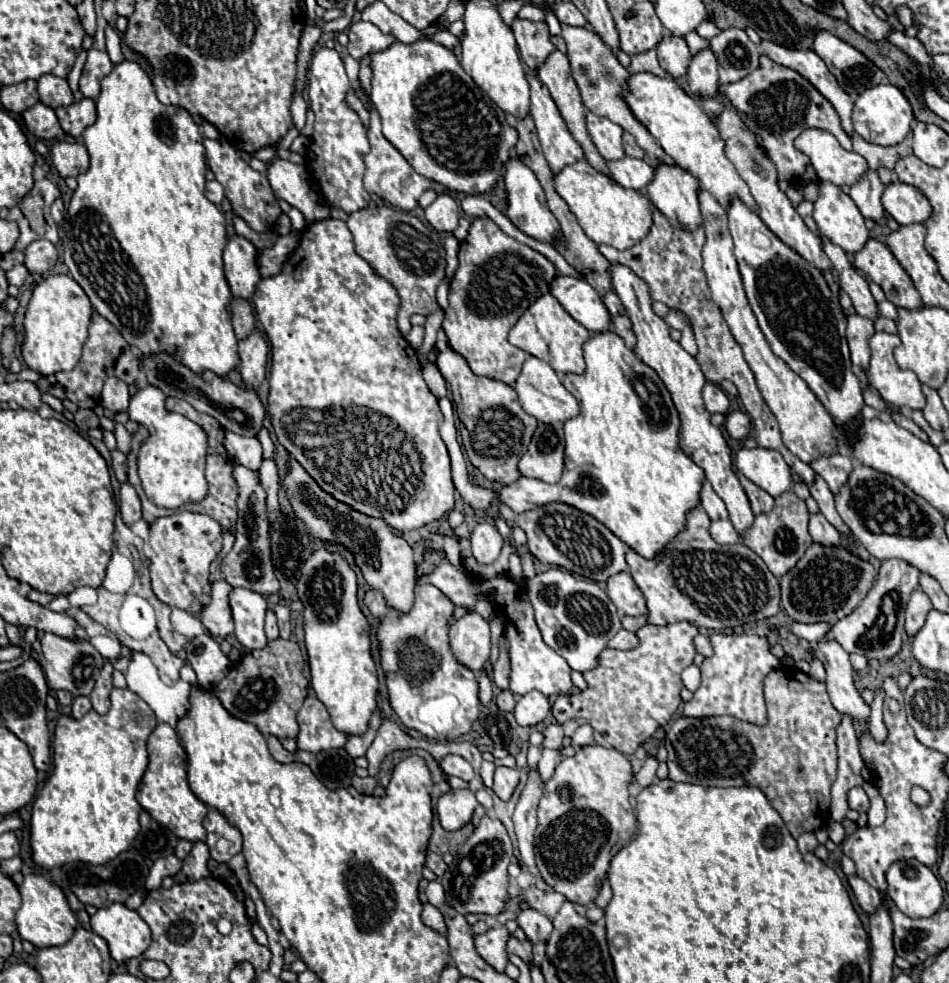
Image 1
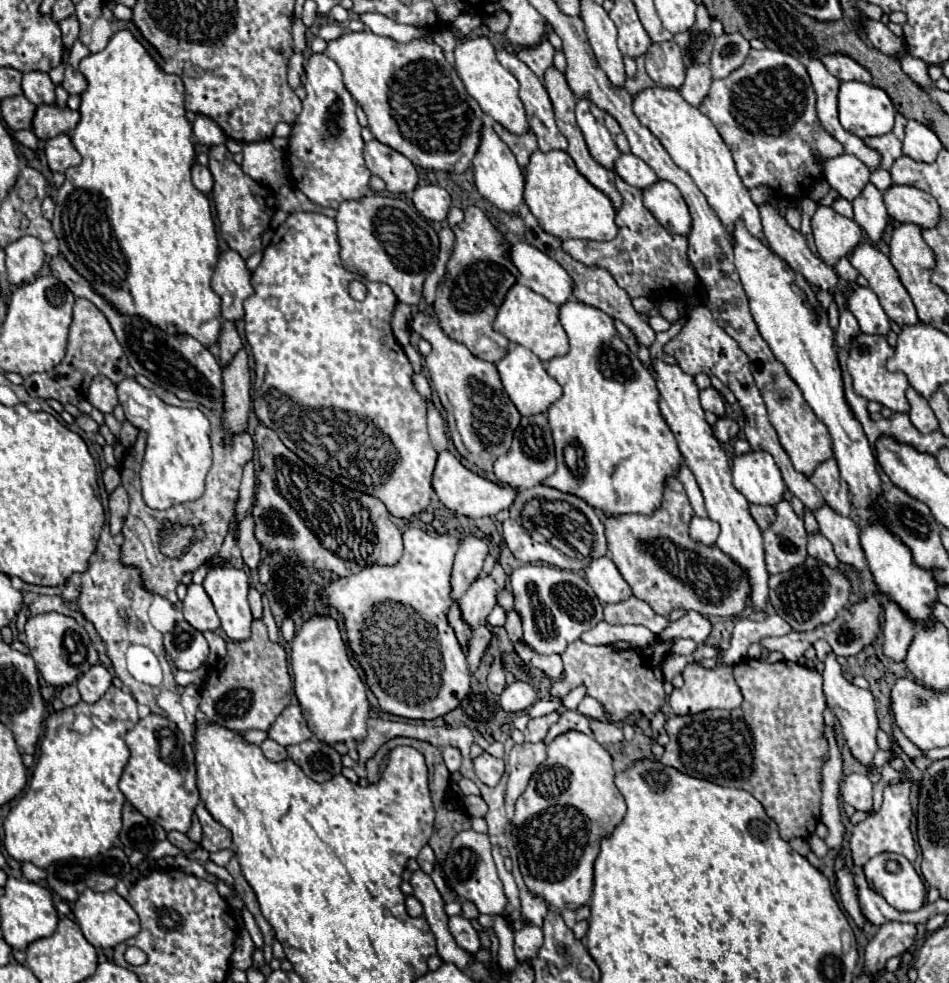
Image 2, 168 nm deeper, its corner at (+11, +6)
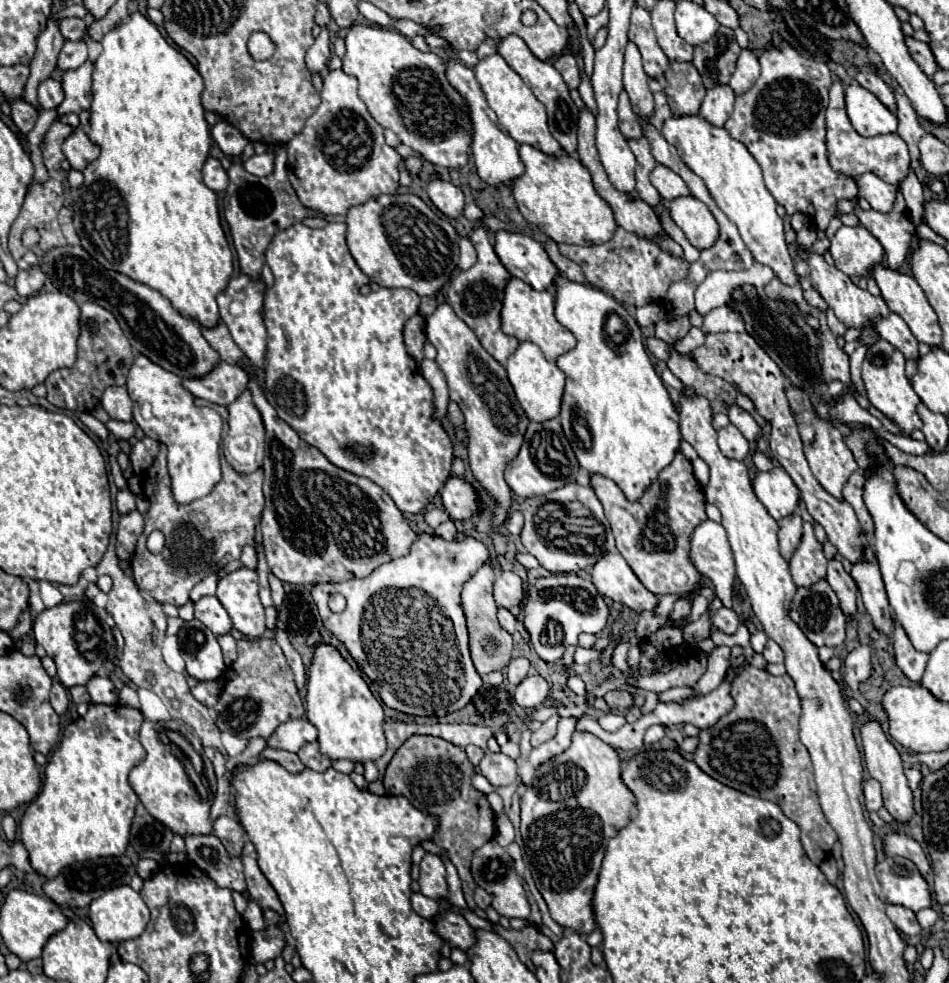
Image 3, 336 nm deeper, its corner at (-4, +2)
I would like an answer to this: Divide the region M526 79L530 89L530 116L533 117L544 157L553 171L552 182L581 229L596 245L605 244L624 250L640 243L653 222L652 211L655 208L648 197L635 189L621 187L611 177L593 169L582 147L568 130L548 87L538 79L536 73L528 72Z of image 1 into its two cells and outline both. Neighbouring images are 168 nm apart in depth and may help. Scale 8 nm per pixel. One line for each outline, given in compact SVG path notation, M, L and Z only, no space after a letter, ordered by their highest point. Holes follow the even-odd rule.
M528 72L526 79L530 89L530 116L533 117L540 140L540 146L553 173L558 173L560 169L563 169L566 165L572 165L572 163L584 159L585 155L583 149L568 130L568 126L566 126L564 119L562 119L562 115L560 115L558 107L556 103L554 103L554 99L552 99L548 87L538 79L536 73Z
M586 158L553 173L552 182L581 229L596 245L605 244L619 250L629 249L640 243L652 227L652 211L655 208L648 197L635 189L625 189L611 177L598 173Z

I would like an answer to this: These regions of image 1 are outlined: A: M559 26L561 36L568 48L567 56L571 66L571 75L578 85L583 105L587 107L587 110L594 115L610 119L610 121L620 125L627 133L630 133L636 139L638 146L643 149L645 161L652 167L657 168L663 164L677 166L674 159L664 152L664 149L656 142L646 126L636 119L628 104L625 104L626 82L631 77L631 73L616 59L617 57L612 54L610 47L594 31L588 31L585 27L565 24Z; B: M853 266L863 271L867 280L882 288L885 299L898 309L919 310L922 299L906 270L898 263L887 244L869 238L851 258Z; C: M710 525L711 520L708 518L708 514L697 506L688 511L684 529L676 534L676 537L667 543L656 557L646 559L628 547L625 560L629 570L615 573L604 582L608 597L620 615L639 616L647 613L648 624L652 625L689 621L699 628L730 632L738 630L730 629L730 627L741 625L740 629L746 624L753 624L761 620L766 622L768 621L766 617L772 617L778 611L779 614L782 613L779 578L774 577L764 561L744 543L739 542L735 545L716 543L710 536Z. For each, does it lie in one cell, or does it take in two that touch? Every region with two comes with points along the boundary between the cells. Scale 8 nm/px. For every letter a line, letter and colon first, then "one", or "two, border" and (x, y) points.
A: one
B: one
C: two, border (628, 570), (632, 580), (643, 595), (647, 612)

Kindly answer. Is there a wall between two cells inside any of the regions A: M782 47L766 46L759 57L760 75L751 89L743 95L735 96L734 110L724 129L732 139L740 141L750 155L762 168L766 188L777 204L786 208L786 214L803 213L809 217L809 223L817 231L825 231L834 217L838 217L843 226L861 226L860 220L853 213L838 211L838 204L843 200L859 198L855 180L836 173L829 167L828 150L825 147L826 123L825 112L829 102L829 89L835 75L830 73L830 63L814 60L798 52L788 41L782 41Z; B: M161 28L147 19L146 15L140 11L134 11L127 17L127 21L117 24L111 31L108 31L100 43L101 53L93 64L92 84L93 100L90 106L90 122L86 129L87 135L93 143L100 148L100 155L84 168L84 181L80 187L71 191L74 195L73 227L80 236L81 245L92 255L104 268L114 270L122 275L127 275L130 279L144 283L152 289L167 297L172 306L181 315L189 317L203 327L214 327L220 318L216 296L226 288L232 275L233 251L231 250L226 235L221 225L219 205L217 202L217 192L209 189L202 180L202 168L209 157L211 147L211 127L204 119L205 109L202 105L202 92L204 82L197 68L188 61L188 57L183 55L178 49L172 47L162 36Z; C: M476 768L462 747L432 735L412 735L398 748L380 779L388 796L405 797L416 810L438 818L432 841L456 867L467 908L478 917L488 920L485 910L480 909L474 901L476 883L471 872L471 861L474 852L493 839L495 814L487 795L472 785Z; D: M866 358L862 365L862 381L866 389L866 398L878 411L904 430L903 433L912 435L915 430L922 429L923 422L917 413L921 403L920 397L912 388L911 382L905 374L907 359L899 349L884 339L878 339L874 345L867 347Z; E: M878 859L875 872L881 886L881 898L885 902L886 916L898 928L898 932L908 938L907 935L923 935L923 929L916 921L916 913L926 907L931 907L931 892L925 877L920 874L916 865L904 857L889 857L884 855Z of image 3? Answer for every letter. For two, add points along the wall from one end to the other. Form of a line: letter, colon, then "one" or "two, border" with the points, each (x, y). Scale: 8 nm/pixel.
A: one
B: one
C: one
D: one
E: two, border (885, 904), (901, 904), (915, 913)

